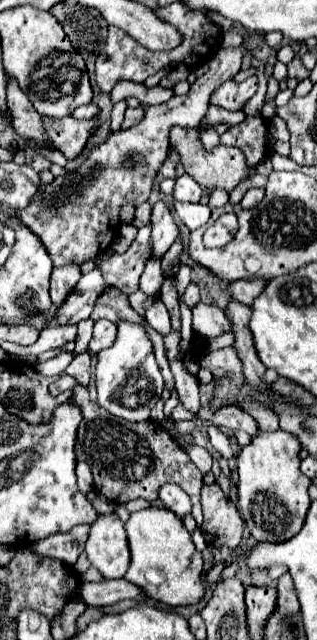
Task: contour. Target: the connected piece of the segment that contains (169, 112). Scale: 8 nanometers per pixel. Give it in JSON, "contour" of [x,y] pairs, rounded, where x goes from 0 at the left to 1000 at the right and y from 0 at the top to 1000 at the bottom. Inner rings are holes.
{"contour":[[[795,52],[782,67],[770,67],[757,77],[694,73],[656,95],[656,114],[625,120],[587,148],[549,148],[511,164],[467,167],[454,186],[429,198],[353,208],[334,223],[284,239],[259,261],[208,277],[177,277],[170,286],[145,289],[139,298],[107,308],[88,327],[50,330],[57,342],[126,370],[177,417],[221,411],[259,414],[265,408],[297,405],[309,395],[341,392],[379,358],[379,320],[410,317],[435,323],[467,311],[492,267],[530,242],[536,198],[621,198],[656,173],[662,145],[675,145],[688,133],[726,127],[757,111],[770,83],[789,83],[808,70],[820,70],[820,64],[826,61]]]}

